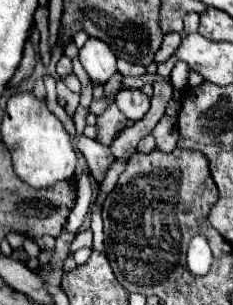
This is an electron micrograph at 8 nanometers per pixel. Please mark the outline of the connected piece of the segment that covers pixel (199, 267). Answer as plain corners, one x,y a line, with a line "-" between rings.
194,236
188,248
188,270
196,276
204,276
210,270
212,252
204,236

